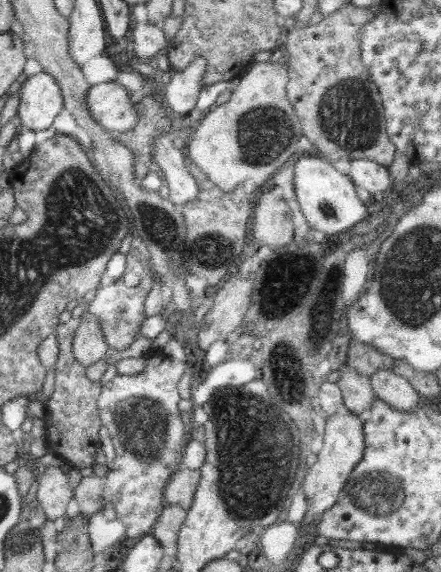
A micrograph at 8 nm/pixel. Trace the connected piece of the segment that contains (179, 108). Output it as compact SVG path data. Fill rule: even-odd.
M195 58L186 70L170 68L171 79L163 87L163 102L175 116L187 116L195 107L198 94L204 87L203 76L207 69L207 62L202 58Z

